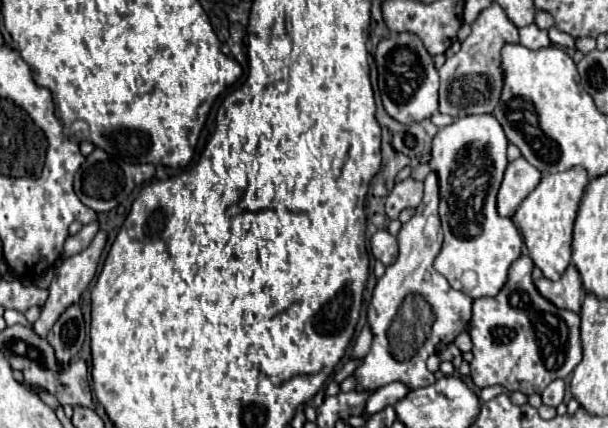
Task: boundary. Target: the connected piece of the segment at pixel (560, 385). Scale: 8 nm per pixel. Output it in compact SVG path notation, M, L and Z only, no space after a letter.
M563 380L551 382L541 394L543 404L547 404L547 406L559 406L563 402L563 396L565 396L565 382Z

